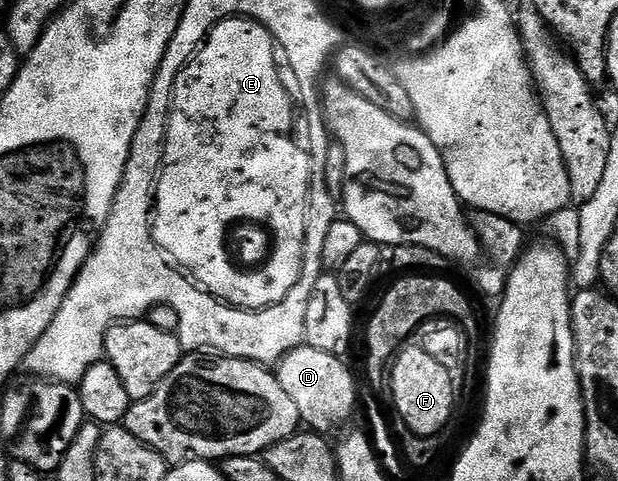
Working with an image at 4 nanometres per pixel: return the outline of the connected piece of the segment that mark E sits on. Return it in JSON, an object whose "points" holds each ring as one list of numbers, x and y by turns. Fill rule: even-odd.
{"points":[[237,17,227,19,224,27,215,27,203,47,196,52,178,73,176,88,172,94,172,112,168,115,168,132,164,142,164,164,160,166,160,177,156,181,156,194,154,196,154,210,150,216,152,236,157,247,161,251,172,251,180,263,188,263,187,274,199,286,203,287,209,295,217,299,224,295,224,301,228,309,236,309,240,313,265,313,272,308,280,307,284,300,288,299,292,291,300,286,300,280,304,277,304,268,308,259,308,215,311,214,312,190,314,190,314,169,310,169,310,121,304,111,304,103,300,100,298,81,291,73,282,72,276,68,278,63,278,51,274,46,272,34,261,23,254,19],[232,219,245,219,250,225,256,223,265,227,267,234,276,243,276,255,272,255,272,263,264,267,264,271,256,271,256,275,240,275,240,271,232,271,232,263,228,263,228,255,224,255,224,227,232,223]]}

